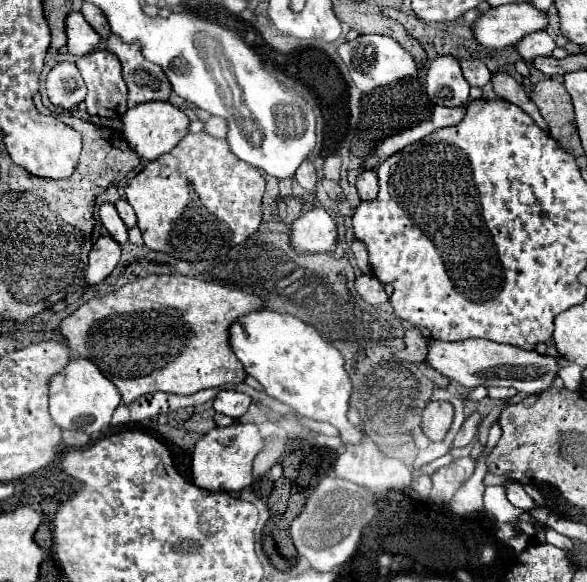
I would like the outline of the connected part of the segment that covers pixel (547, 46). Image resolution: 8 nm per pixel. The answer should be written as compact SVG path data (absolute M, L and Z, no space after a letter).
M537 31L523 37L515 47L525 61L531 61L537 55L551 55L551 51L555 49L555 41L545 31Z

